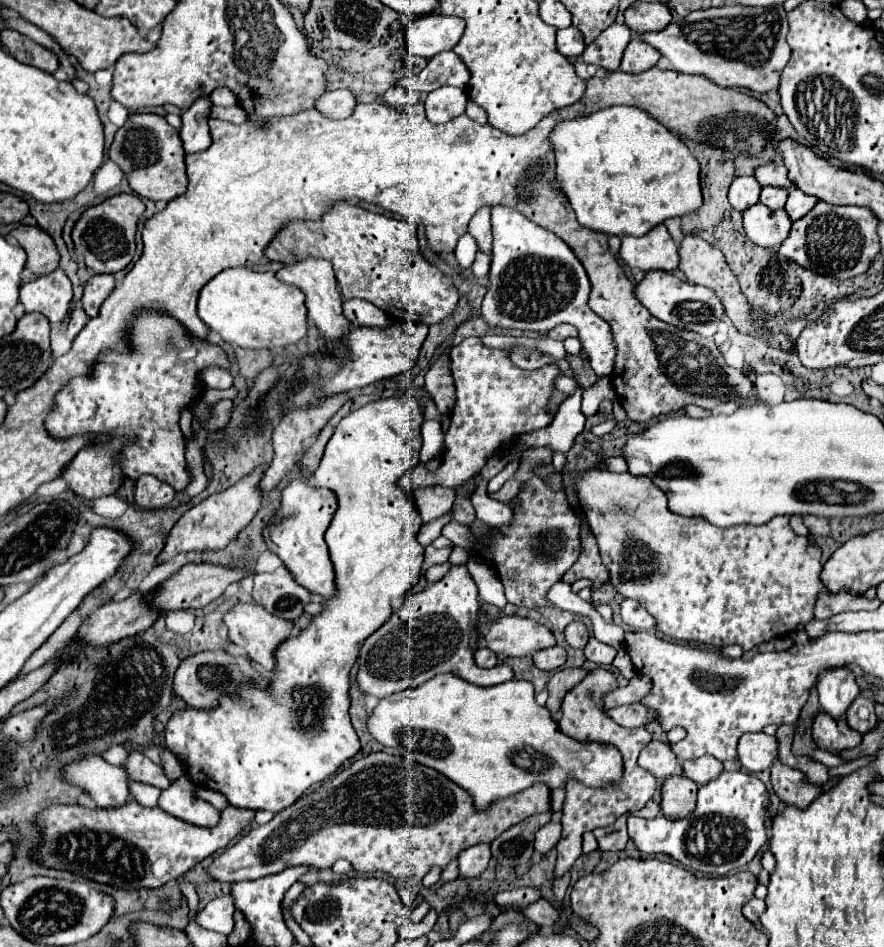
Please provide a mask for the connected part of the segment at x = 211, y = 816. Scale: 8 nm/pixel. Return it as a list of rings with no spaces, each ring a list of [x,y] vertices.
[[[183,773],[159,797],[159,807],[193,825],[217,825],[219,811],[195,795],[195,783]]]

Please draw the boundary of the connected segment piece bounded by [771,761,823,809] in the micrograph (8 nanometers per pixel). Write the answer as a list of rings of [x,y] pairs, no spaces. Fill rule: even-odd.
[[[775,761],[771,767],[771,783],[773,783],[775,795],[785,805],[795,805],[799,809],[807,809],[811,801],[823,793],[821,785],[809,783],[801,771],[781,765],[779,761]]]

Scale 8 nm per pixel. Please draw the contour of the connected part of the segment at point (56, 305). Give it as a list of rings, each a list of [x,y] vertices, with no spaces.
[[[55,269],[49,275],[37,277],[21,287],[19,301],[25,305],[25,311],[39,311],[51,323],[61,323],[69,313],[69,305],[73,299],[73,289],[69,277]]]

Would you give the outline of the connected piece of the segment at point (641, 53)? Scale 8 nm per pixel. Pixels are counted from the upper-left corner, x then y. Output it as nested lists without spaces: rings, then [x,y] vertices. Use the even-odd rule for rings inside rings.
[[[633,37],[623,53],[623,61],[621,61],[621,71],[625,73],[643,73],[647,69],[651,69],[657,59],[659,59],[659,51],[653,49],[651,45],[639,41],[637,37]]]

